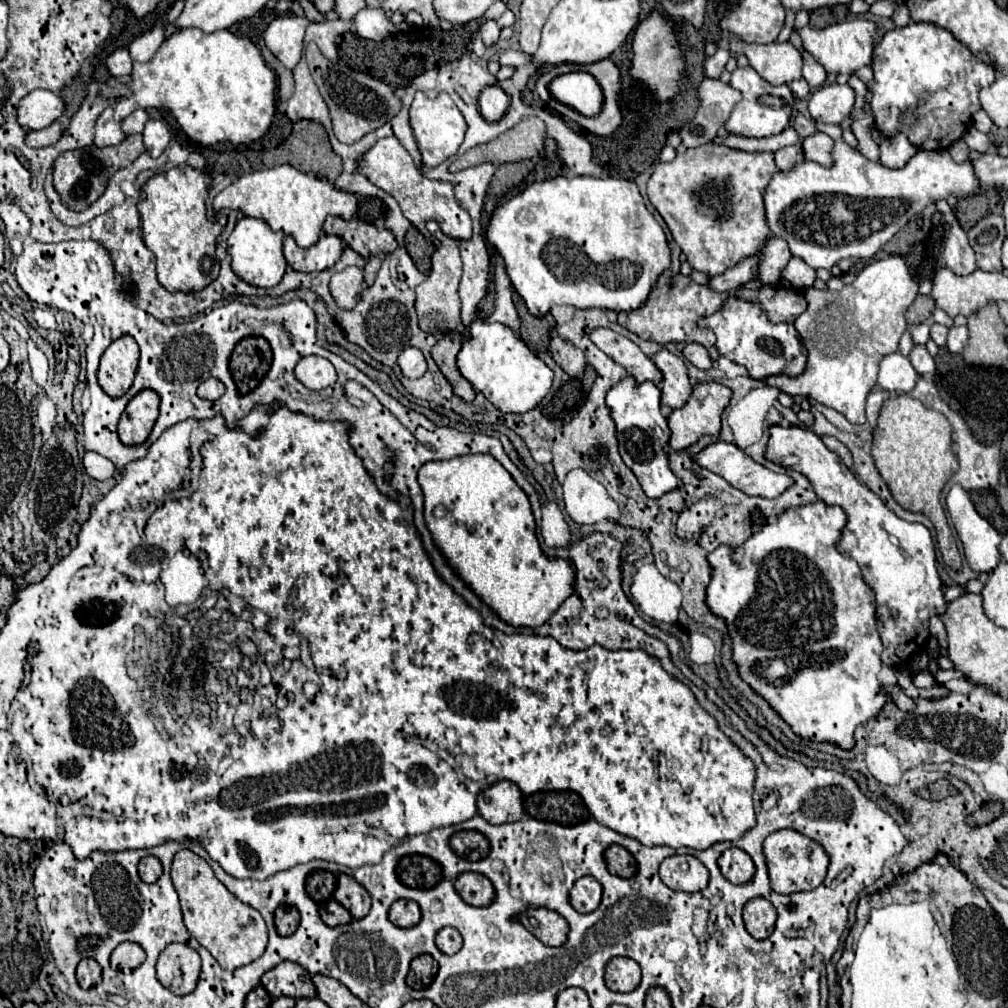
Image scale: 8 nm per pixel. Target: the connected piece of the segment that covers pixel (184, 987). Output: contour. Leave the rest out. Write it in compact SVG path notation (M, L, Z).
M170 944L156 964L158 980L176 996L190 994L196 988L200 974L200 956L186 944Z

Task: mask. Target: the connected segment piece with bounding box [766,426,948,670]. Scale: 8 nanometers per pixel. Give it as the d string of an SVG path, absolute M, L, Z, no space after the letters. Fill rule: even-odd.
M772 426L766 458L802 472L814 484L818 498L830 506L838 504L848 512L848 526L844 528L838 548L842 554L858 562L866 584L876 592L878 630L884 642L882 662L896 670L908 668L916 654L926 652L924 646L930 640L930 618L944 614L948 608L948 602L944 600L944 584L936 568L930 530L924 524L898 518L876 492L848 470L840 456L830 452L810 430L798 426Z

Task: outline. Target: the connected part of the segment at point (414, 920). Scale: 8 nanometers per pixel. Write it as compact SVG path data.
M396 900L390 908L390 922L400 928L412 928L420 922L420 906L412 900Z

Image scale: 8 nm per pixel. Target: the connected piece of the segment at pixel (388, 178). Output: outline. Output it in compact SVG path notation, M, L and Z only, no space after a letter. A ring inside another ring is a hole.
M382 138L378 140L362 158L360 174L364 174L372 184L386 190L396 198L400 204L404 216L420 230L426 232L426 222L434 220L440 224L442 232L454 240L470 240L472 238L472 222L470 214L458 204L454 198L454 186L450 182L440 180L428 180L414 164L412 156L406 152L406 148L396 138Z

